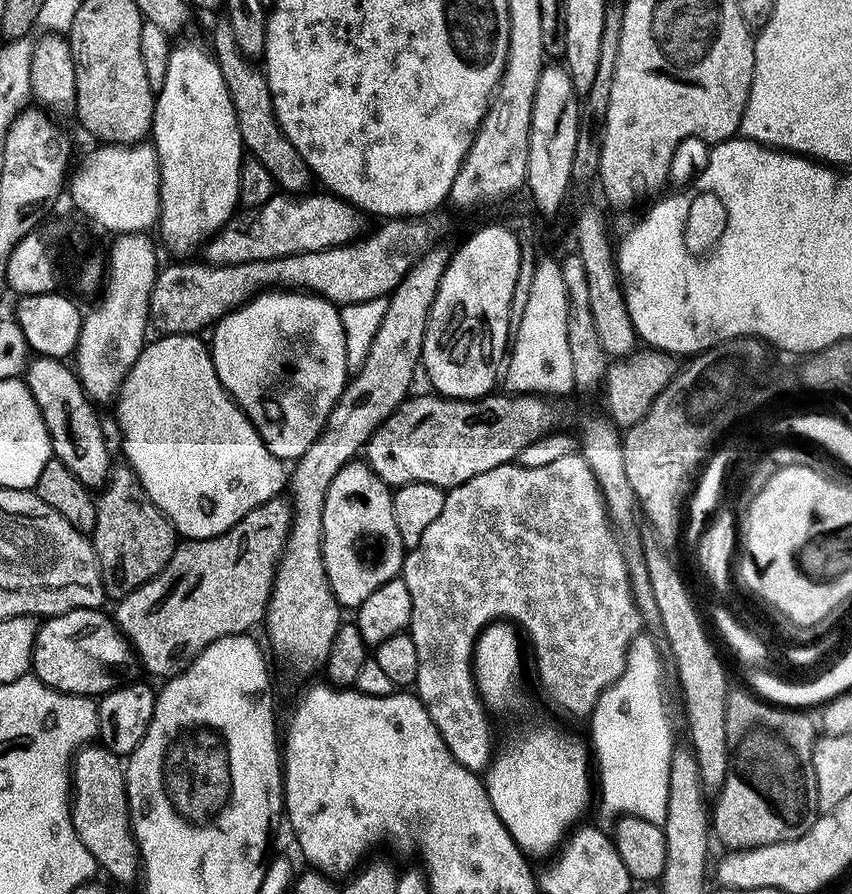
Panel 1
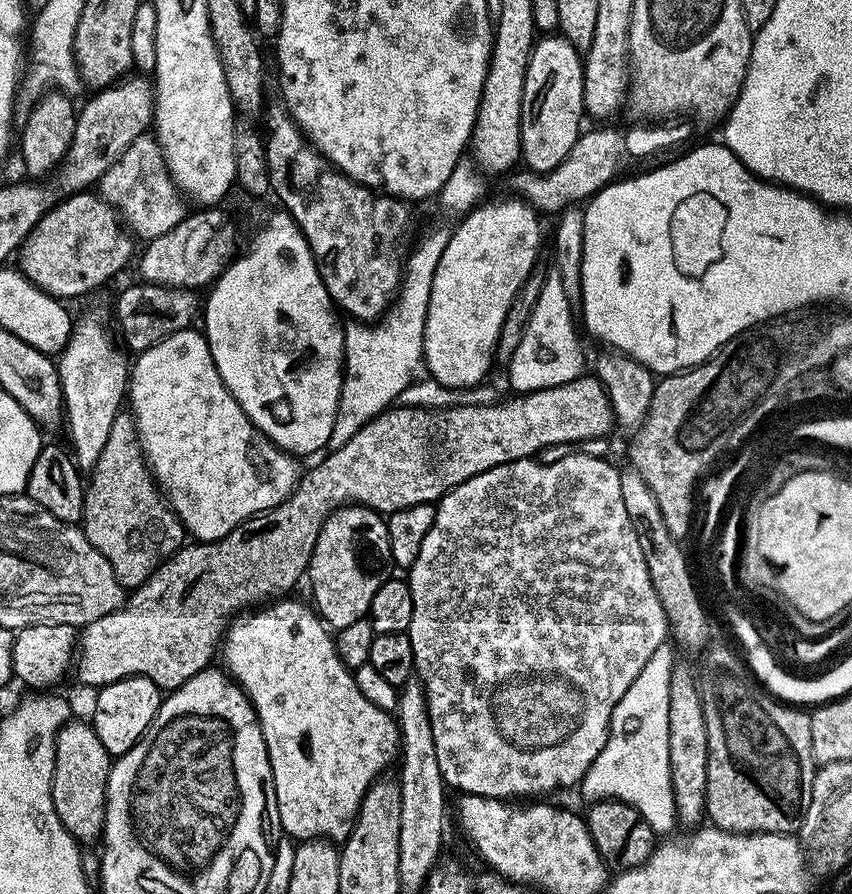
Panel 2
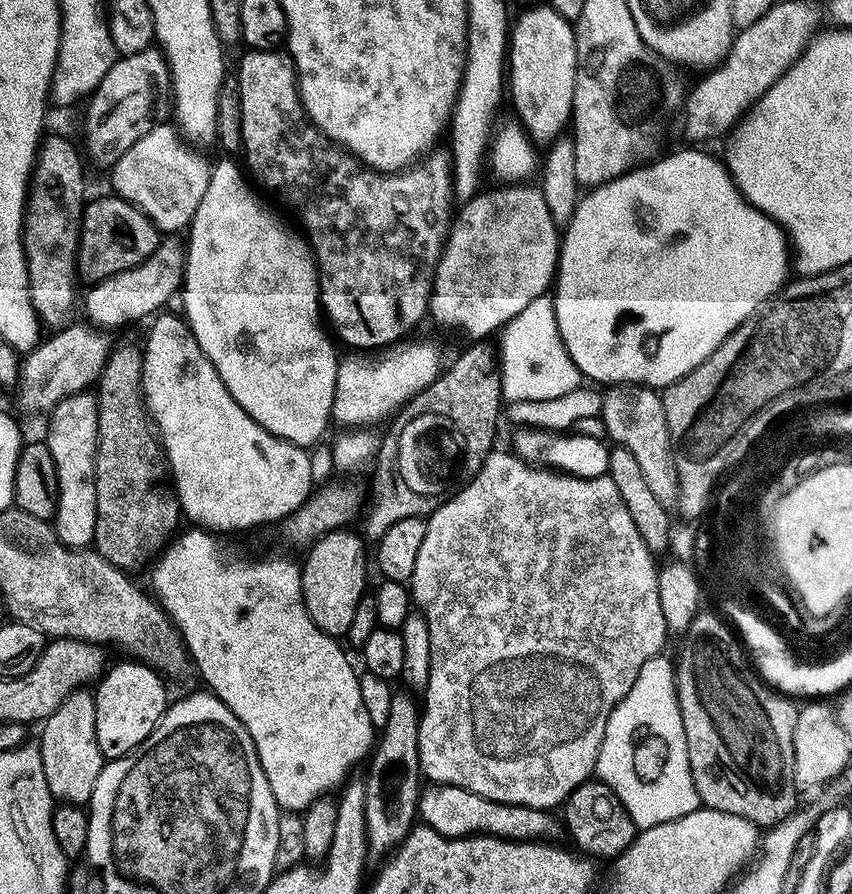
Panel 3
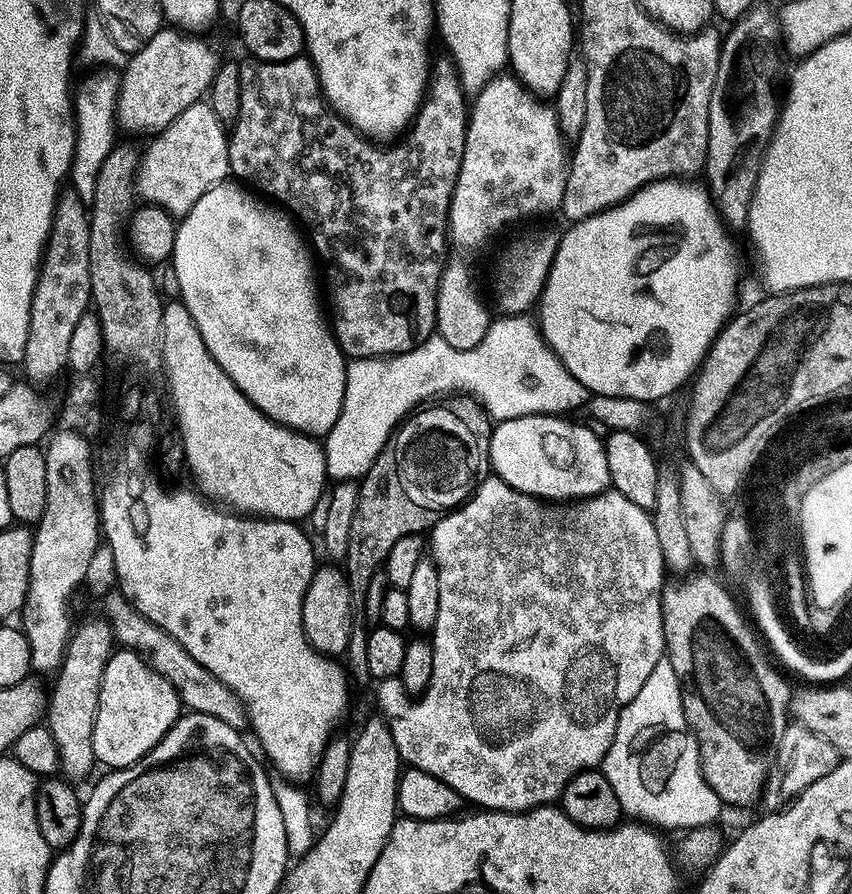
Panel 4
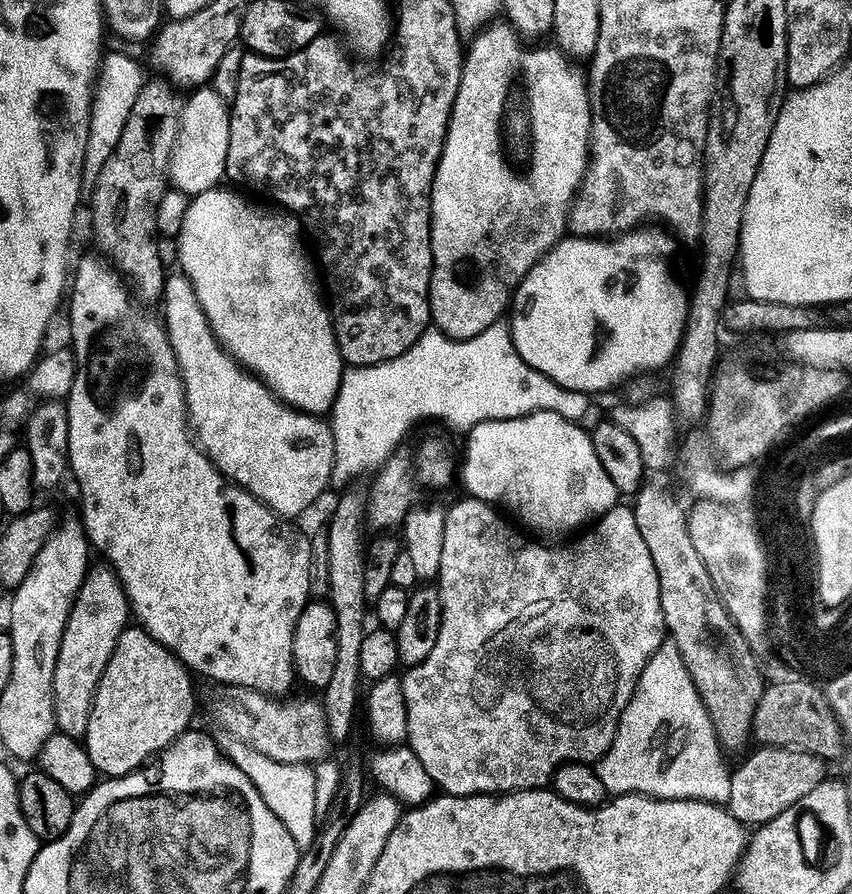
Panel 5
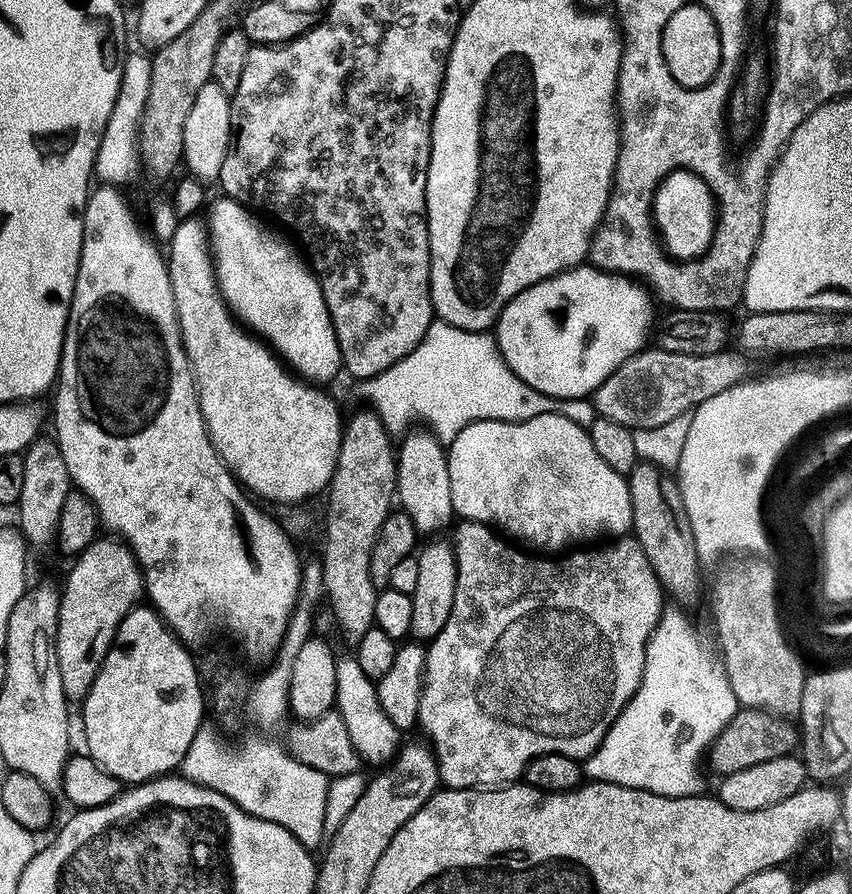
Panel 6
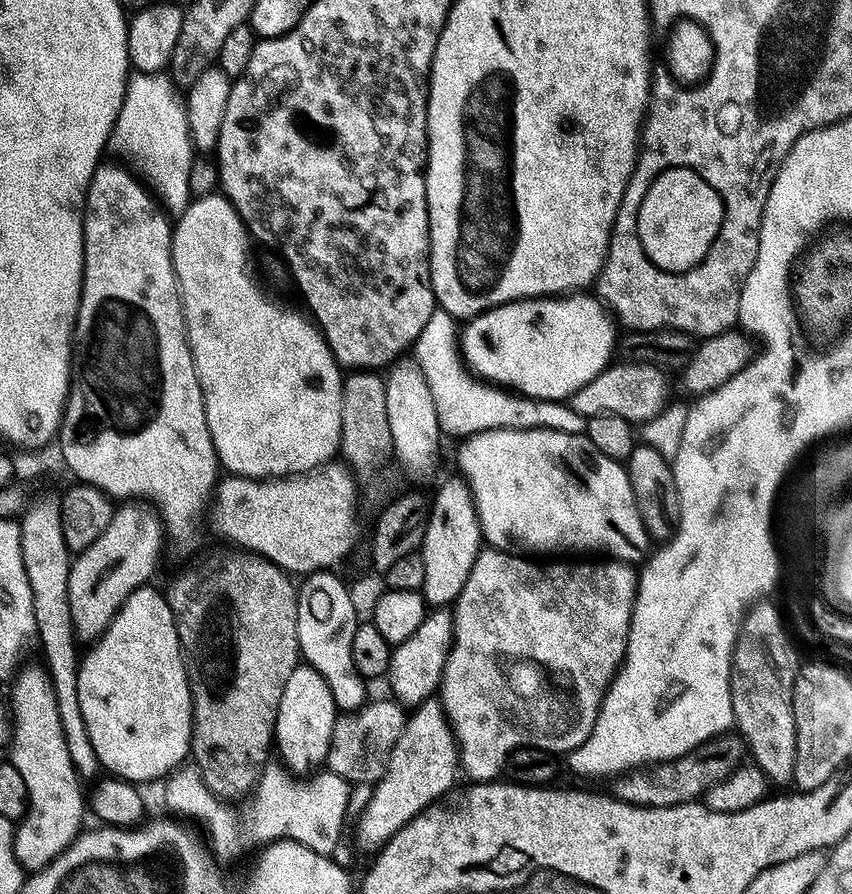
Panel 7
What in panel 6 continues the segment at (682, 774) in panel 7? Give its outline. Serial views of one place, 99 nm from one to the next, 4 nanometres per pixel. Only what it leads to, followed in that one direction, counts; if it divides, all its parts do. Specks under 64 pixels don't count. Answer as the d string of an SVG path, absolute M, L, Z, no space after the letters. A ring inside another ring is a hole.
M740 708L714 738L711 748L707 749L706 764L717 772L717 777L723 778L738 774L738 770L795 753L797 748L798 728L795 723L757 708Z

